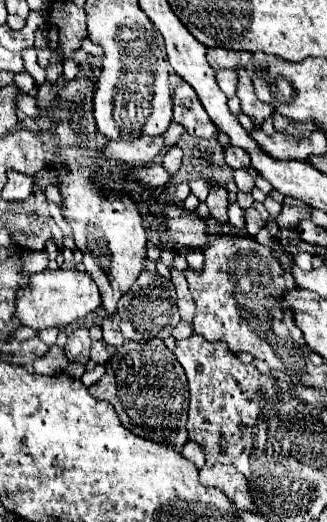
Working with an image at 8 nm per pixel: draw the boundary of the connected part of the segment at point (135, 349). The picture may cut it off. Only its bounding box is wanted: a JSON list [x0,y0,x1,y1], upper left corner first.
[88,340,188,450]

